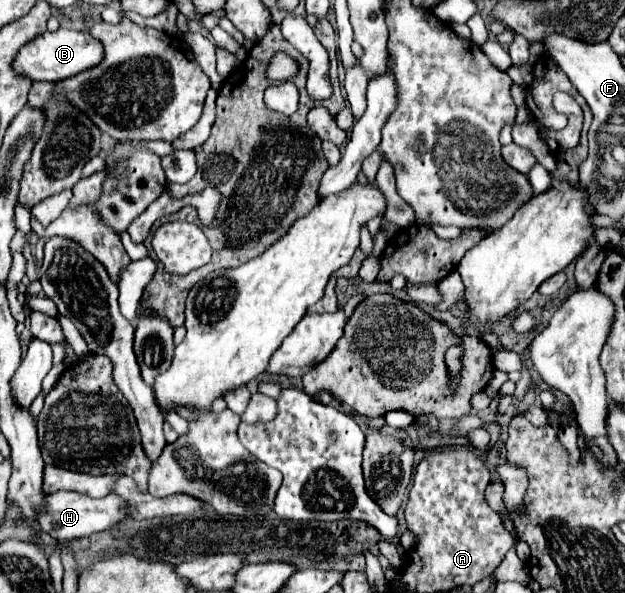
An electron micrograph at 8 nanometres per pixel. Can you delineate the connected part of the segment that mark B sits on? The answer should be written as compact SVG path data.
M64 30L58 32L46 32L44 36L38 36L36 40L24 44L24 48L16 56L16 72L32 78L32 80L48 80L58 82L70 76L76 76L84 70L90 70L98 66L104 60L104 44L90 36L88 32L78 30Z

